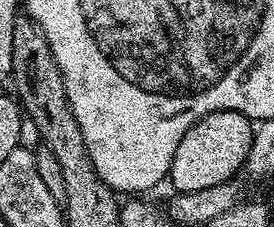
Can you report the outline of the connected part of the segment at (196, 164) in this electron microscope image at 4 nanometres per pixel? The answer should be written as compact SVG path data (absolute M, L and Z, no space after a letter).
M218 111L201 117L181 137L181 145L177 145L177 153L173 153L173 165L169 172L169 183L175 186L176 192L192 191L193 189L209 189L212 185L221 185L236 178L238 171L244 170L251 143L255 139L252 120L246 119L236 111Z

